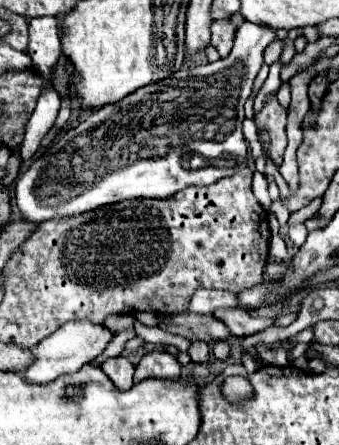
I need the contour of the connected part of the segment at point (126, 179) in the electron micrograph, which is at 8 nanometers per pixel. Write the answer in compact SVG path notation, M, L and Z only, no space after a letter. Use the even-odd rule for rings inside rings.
M244 22L238 32L236 32L236 40L234 40L234 48L232 52L218 60L218 62L212 62L212 64L206 64L206 66L194 66L194 68L180 68L178 72L170 74L168 78L160 80L160 82L154 82L154 84L148 84L148 86L142 86L140 90L134 90L132 94L128 94L126 98L114 102L114 104L108 104L108 106L102 106L102 110L94 110L82 124L78 124L76 128L60 134L56 142L52 142L48 146L48 150L18 178L16 182L16 204L22 212L22 216L26 220L34 220L34 222L44 222L44 220L50 220L50 218L56 218L56 216L74 216L74 214L82 214L82 212L88 212L88 210L94 210L94 208L100 208L104 204L114 204L114 202L120 202L120 200L128 200L128 198L170 198L174 196L176 192L184 190L186 186L210 186L222 178L228 178L236 172L240 172L246 164L248 164L248 144L244 140L244 134L242 134L242 122L244 122L244 102L248 100L250 92L252 92L252 84L264 64L262 60L262 52L264 48L274 42L274 30L268 28L268 26L258 26L258 24L250 24L250 22ZM226 156L226 166L218 166L218 160Z

